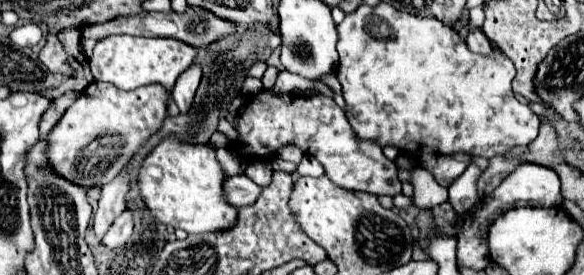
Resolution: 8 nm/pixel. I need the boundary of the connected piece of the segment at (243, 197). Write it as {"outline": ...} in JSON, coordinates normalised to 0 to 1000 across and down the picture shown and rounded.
{"outline":[[[406,633],[389,647],[385,705],[399,749],[426,749],[426,742],[437,742],[440,713],[447,705],[447,684],[420,633]]]}

